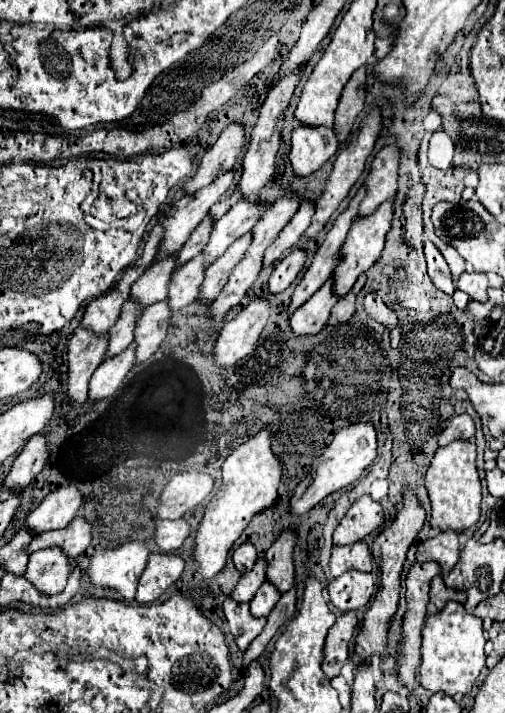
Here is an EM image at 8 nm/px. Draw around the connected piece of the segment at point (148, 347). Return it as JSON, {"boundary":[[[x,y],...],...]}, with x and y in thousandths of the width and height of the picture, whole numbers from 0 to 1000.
{"boundary":[[[329,421],[317,426],[301,426],[301,432],[289,432],[277,440],[265,463],[265,482],[269,482],[265,511],[293,505],[317,488],[321,477],[329,474],[333,449],[337,449],[337,432]]]}

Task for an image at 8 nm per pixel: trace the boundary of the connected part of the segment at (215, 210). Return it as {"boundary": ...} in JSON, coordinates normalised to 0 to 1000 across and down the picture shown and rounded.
{"boundary":[[[463,261],[463,269],[448,278],[448,281],[436,281],[436,283],[428,283],[416,295],[412,295],[412,303],[420,306],[420,309],[432,309],[432,306],[440,306],[471,281],[475,281],[479,275],[475,275],[475,264],[471,261]]]}

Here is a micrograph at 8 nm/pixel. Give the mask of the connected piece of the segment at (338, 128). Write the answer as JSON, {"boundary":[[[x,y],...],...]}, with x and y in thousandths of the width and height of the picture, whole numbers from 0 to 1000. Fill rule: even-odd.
{"boundary":[[[725,93],[709,95],[697,104],[697,109],[689,112],[673,135],[673,143],[665,151],[665,168],[661,168],[661,185],[673,205],[685,199],[709,157],[721,151],[721,112],[725,112]]]}

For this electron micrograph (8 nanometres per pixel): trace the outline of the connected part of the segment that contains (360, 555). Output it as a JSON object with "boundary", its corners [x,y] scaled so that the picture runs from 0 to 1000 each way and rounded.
{"boundary":[[[713,757],[709,763],[685,763],[685,766],[657,769],[653,805],[665,811],[689,799],[737,802],[737,777],[725,760]]]}

